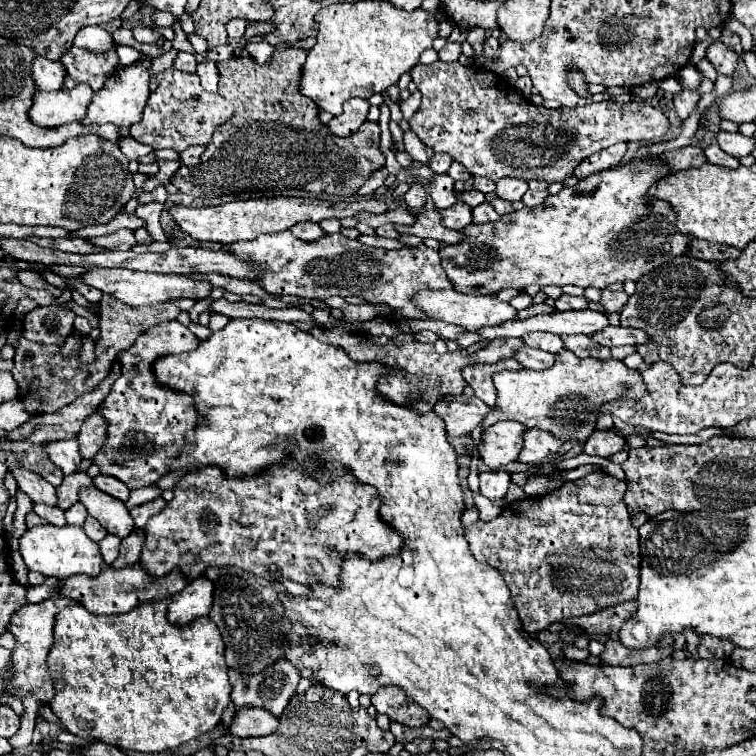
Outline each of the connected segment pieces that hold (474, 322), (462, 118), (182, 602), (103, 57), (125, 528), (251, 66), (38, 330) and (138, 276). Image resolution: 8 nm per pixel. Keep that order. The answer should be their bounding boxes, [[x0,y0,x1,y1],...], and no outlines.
[[415,291,517,331],[409,61,667,183],[167,577,213,625],[61,43,119,91],[79,487,135,539],[171,47,385,203],[23,305,75,345],[81,269,215,307]]

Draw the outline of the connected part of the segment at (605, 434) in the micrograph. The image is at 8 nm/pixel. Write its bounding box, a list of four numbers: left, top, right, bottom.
[583,431,625,457]

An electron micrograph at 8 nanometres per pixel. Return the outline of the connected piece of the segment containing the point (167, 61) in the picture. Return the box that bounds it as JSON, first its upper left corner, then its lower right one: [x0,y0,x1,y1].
[149,49,177,75]

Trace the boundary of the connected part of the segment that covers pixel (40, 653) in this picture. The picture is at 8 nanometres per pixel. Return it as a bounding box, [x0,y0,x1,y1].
[5,595,75,703]

